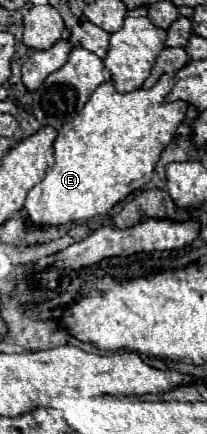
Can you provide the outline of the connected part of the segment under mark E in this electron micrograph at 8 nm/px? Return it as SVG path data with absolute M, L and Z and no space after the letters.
M164 74L150 90L138 88L128 94L118 94L112 82L100 84L90 100L84 104L84 108L78 112L78 116L58 130L58 136L54 140L54 164L48 166L44 180L28 192L24 204L26 222L30 226L50 228L58 228L70 222L82 222L92 216L110 212L114 204L122 202L126 196L148 184L154 176L154 168L162 150L172 142L174 132L184 122L188 110L186 102L164 104L164 98L170 94L172 84L174 80L168 74Z

